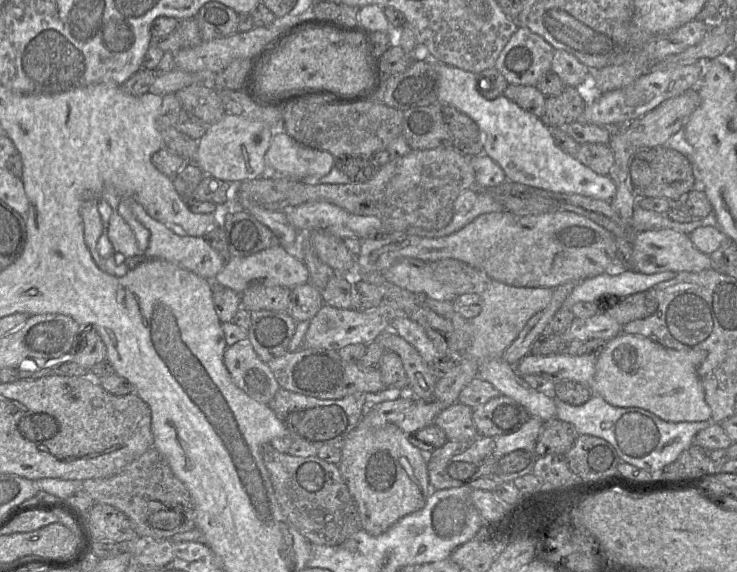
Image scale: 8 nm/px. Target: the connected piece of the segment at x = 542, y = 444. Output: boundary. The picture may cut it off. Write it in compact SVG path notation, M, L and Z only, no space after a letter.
M555 418L550 419L542 422L535 452L538 457L548 454L565 455L578 436L573 425Z

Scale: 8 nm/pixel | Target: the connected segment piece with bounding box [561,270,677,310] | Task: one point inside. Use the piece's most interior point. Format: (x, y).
(604, 288)

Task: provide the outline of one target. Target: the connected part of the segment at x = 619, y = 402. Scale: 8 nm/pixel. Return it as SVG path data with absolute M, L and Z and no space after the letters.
M621 332L607 342L596 358L592 395L601 396L615 407L647 410L668 422L706 421L711 418L711 409L705 401L704 390L697 374L698 366L706 357L705 350L675 350L642 335Z

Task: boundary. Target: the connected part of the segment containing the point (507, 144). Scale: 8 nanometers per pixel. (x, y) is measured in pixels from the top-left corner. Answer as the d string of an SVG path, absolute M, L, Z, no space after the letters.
M431 56L430 64L437 73L437 103L455 107L477 124L483 135L483 154L502 168L507 181L553 193L578 194L603 201L613 199L616 186L612 179L596 174L559 149L551 128L541 118L504 95L493 100L484 98L478 88L478 74L449 66Z

